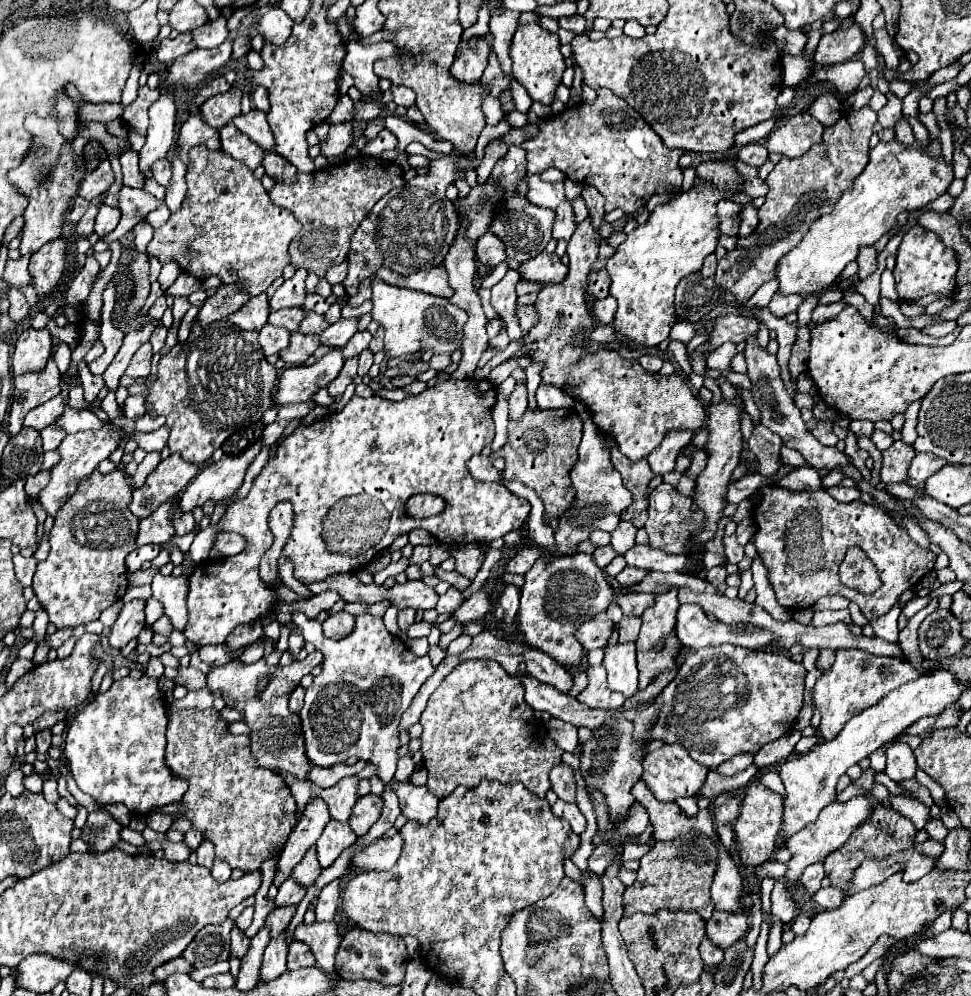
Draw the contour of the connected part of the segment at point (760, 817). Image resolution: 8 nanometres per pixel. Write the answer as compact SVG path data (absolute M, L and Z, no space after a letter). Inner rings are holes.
M758 779L750 781L746 787L746 797L740 807L740 815L734 823L734 833L736 839L740 841L740 861L752 867L758 867L764 861L768 861L774 851L774 841L780 831L780 825L782 825L782 797L770 791L768 787L760 785Z

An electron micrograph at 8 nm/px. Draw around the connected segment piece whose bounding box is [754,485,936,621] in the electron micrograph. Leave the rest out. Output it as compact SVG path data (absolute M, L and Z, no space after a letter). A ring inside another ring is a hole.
M766 485L758 493L760 503L754 507L758 533L754 535L754 543L768 569L768 583L772 585L778 603L786 609L806 609L824 595L842 595L848 601L858 603L864 617L874 621L896 605L900 593L914 589L922 577L934 569L936 555L918 547L880 507L862 501L840 503L824 489L788 491ZM850 547L860 547L876 569L880 569L882 585L872 595L852 591L840 583L838 567Z

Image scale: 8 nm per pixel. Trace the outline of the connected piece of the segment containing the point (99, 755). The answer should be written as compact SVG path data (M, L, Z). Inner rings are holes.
M124 677L114 681L106 693L98 693L82 713L78 713L66 733L64 755L68 759L68 767L72 771L78 787L88 793L100 807L112 803L124 803L132 813L146 815L154 809L160 809L170 803L180 803L188 789L188 781L172 775L168 765L164 763L166 749L166 699L158 689L158 679L154 677Z

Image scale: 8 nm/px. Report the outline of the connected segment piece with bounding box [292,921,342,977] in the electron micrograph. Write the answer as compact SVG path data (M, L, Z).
M334 921L315 922L310 927L301 922L292 933L292 941L302 941L302 943L310 945L310 949L316 957L316 965L322 967L322 971L328 971L328 975L336 977L334 955L338 951L342 937L338 935Z

